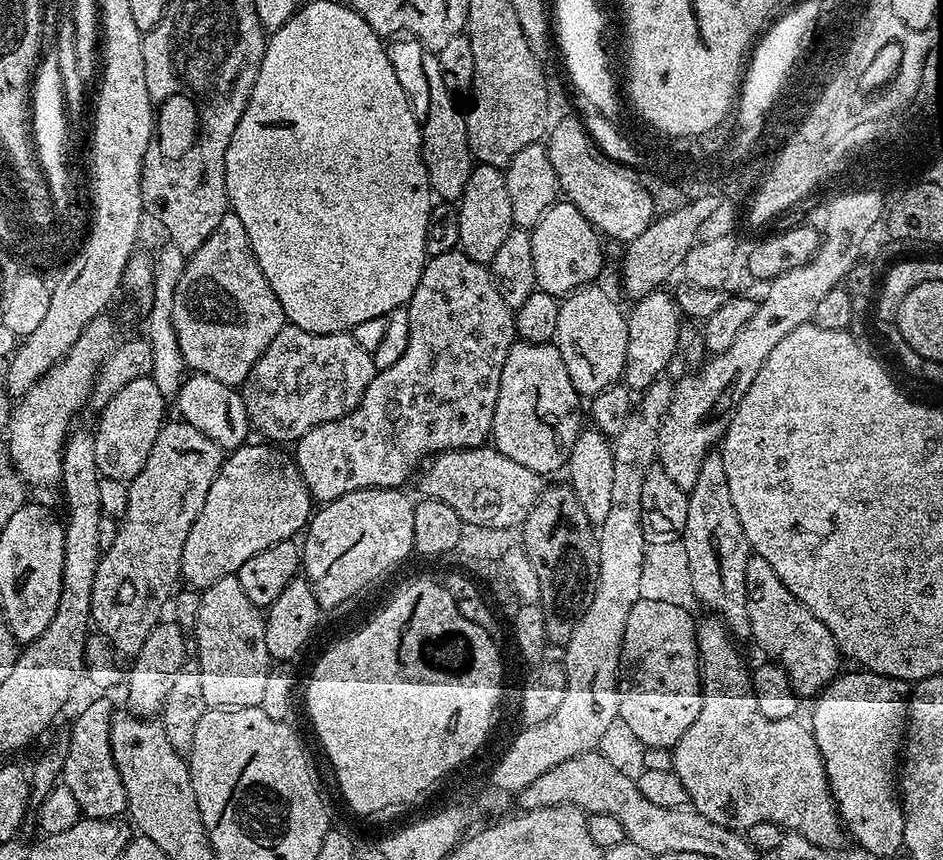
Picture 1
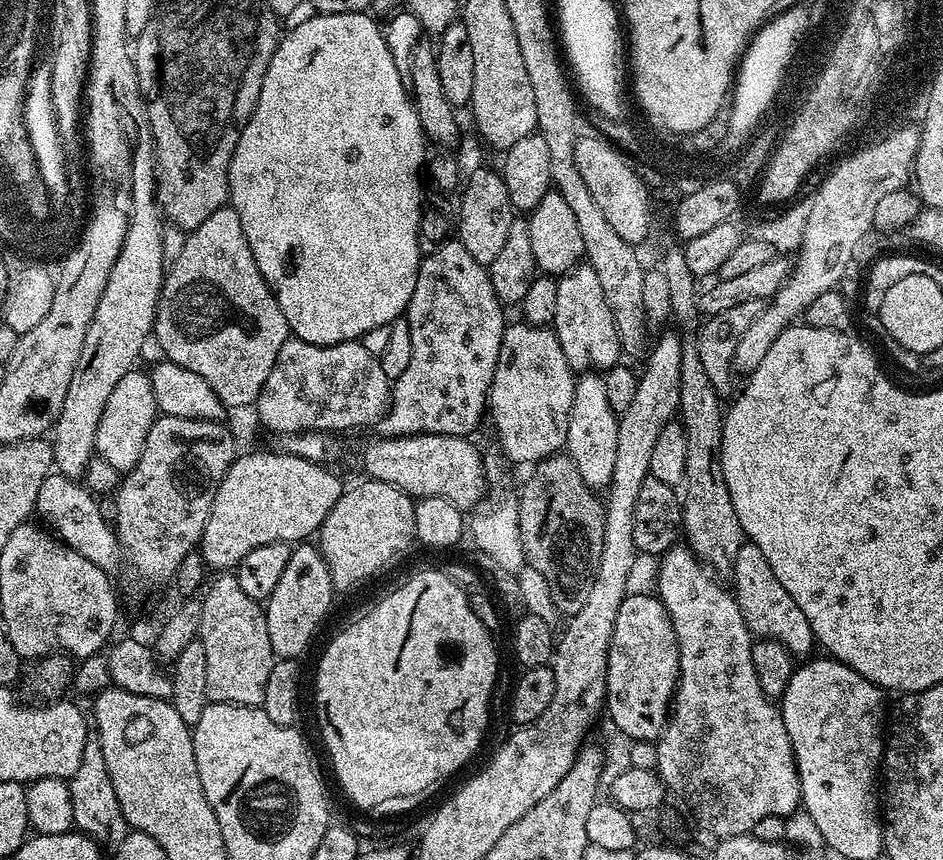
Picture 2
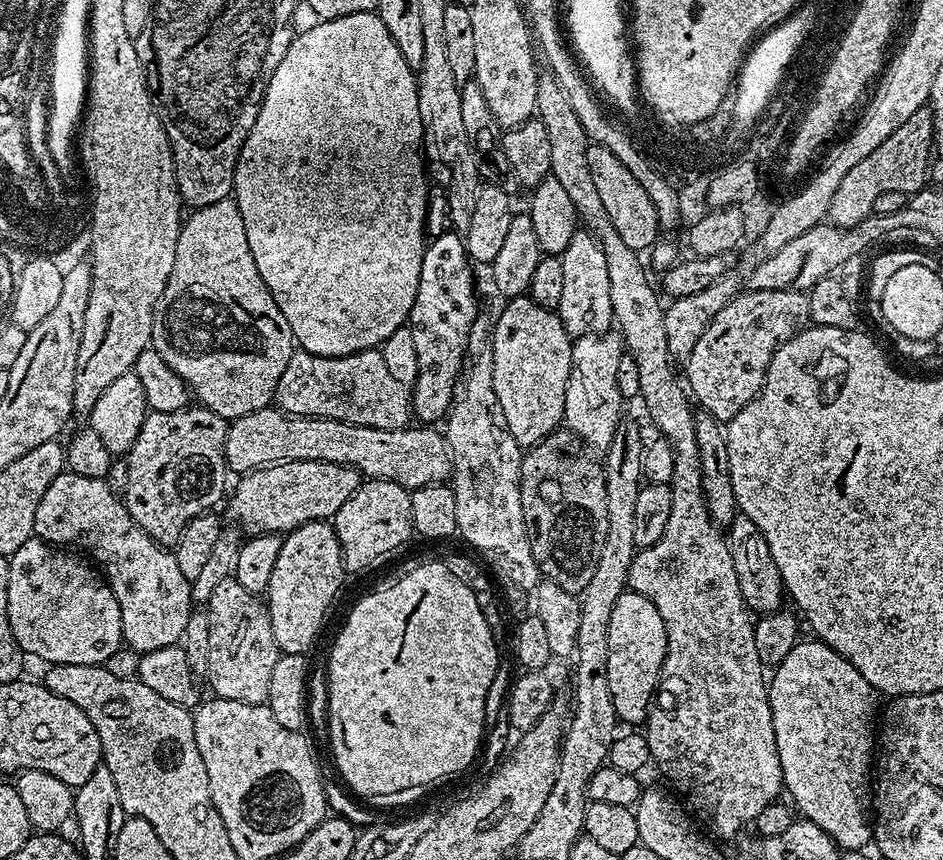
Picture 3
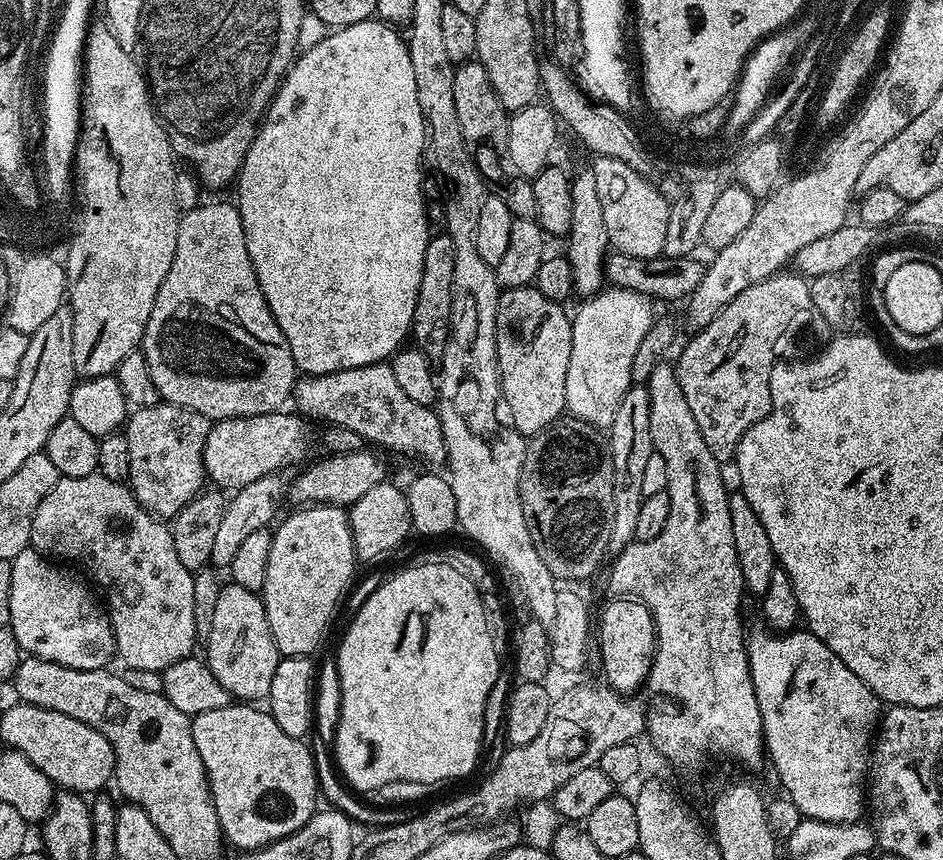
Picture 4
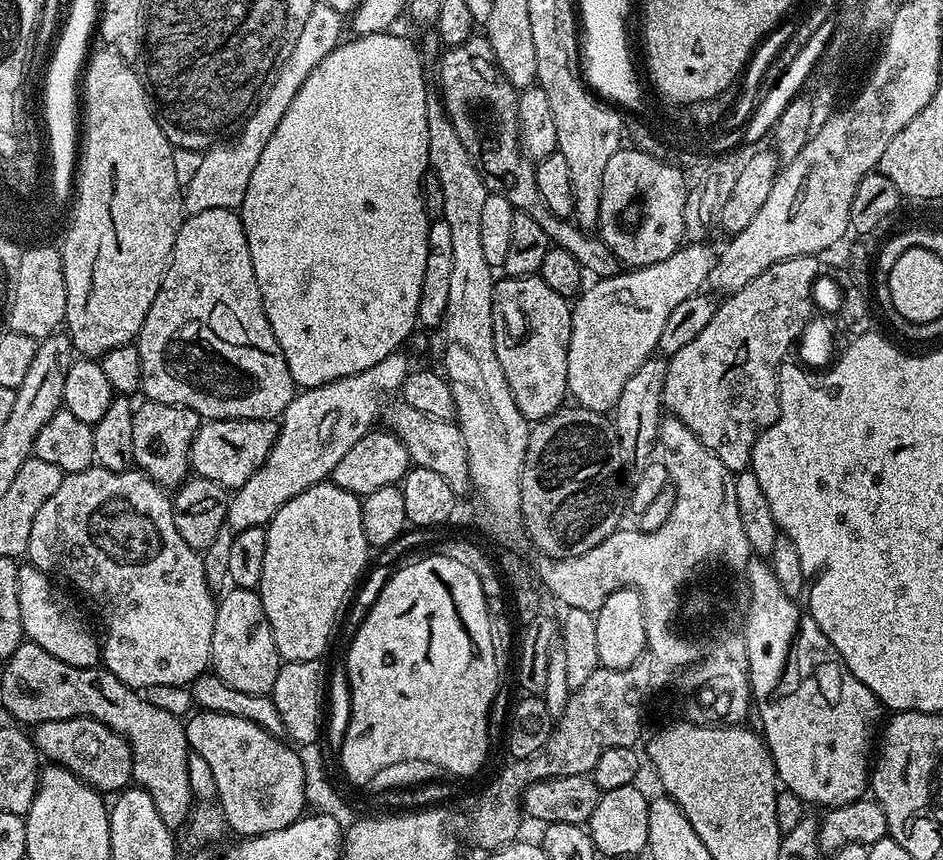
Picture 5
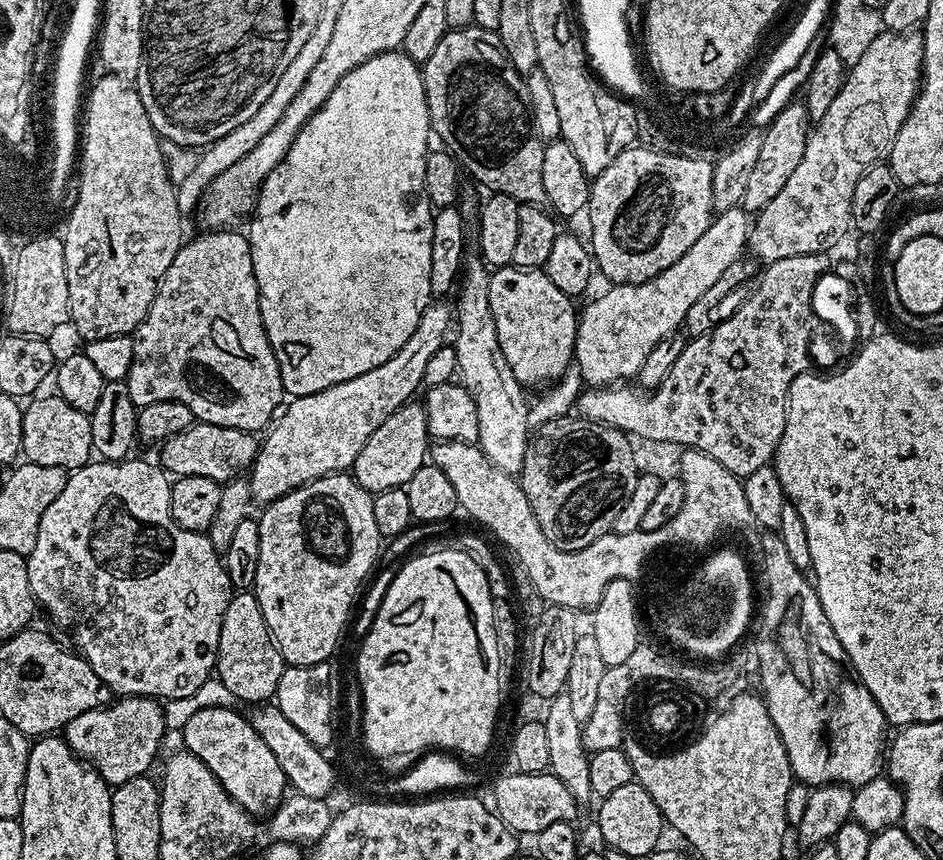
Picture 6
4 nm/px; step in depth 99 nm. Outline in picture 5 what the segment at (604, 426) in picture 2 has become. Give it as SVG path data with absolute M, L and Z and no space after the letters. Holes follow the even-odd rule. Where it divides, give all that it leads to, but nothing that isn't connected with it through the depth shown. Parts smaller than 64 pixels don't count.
M692 242L688 246L677 248L673 256L656 264L645 264L635 270L624 270L608 279L601 279L593 288L585 287L579 293L575 301L577 304L572 308L572 333L568 343L568 392L579 407L601 414L607 413L607 408L608 411L615 409L626 378L630 378L630 374L634 374L634 370L638 370L638 366L642 366L657 351L659 335L670 312L680 302L695 297L701 291L699 288L706 284L714 256L703 248L703 243Z

